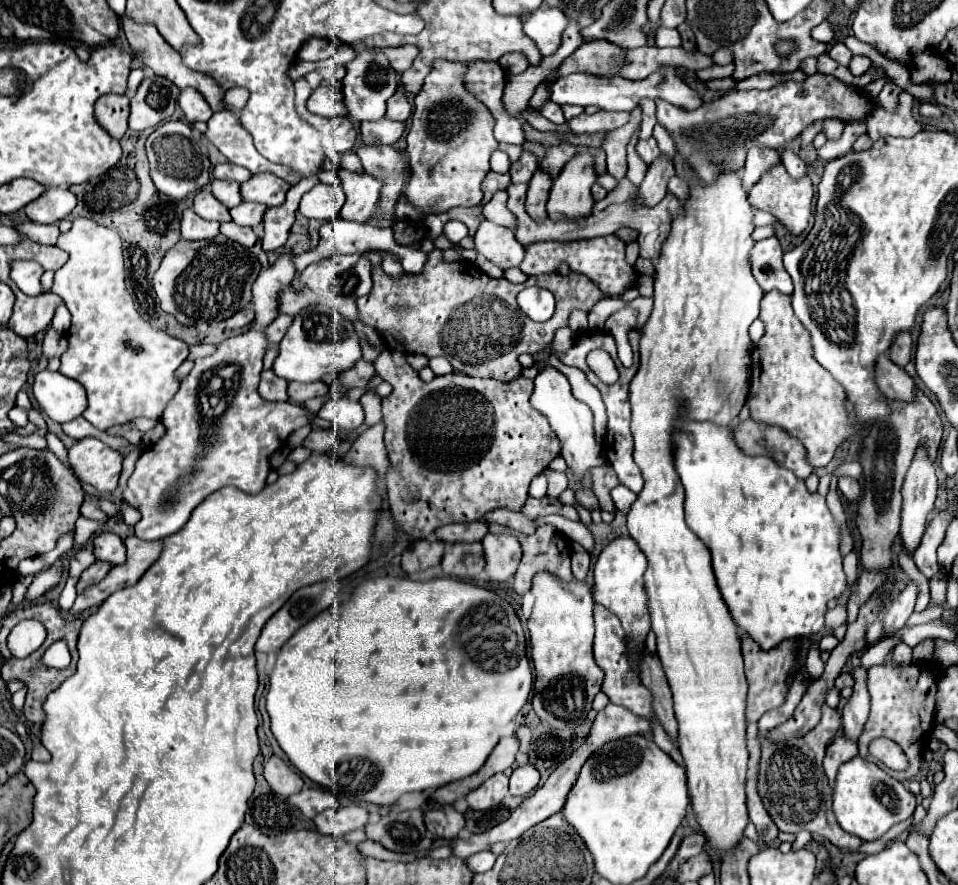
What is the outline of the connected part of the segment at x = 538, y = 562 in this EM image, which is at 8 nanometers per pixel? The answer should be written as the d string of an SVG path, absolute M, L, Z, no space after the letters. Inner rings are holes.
M491 523L489 525L489 531L491 533L511 533L511 535L515 535L517 539L519 539L519 543L521 543L521 547L523 547L523 559L521 559L521 563L519 563L519 569L517 569L517 573L515 573L515 579L513 579L513 591L515 593L519 593L519 595L523 595L523 593L527 593L529 589L531 589L531 579L533 579L533 575L537 573L537 571L549 571L549 573L553 573L553 575L557 575L559 579L567 579L567 581L571 581L573 579L573 575L571 575L571 563L569 563L569 557L567 557L567 543L565 543L565 539L561 537L561 533L557 533L555 529L553 529L553 525L547 525L547 527L539 527L533 535L523 535L523 533L519 533L519 531L515 531L515 529L507 529L507 527L503 527L503 525L497 525L497 523Z

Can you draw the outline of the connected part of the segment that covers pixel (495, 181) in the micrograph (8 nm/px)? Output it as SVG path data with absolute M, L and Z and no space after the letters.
M489 171L487 177L483 179L483 185L481 185L481 189L483 189L483 193L485 193L483 203L489 203L491 197L497 193L497 189L507 189L509 183L511 183L511 177L509 177L509 175L501 175L501 173Z

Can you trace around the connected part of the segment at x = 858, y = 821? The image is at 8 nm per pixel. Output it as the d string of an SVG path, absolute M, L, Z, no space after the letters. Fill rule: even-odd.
M859 755L843 763L833 785L833 813L843 831L861 837L863 841L881 839L893 825L905 821L915 811L915 797L911 791L879 769L875 763Z

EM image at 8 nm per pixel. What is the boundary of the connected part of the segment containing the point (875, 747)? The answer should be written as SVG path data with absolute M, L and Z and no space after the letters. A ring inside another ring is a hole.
M875 739L871 743L871 755L877 757L881 763L885 763L889 769L895 769L895 771L905 771L909 767L909 759L907 755L903 753L903 749L893 743L891 739Z

